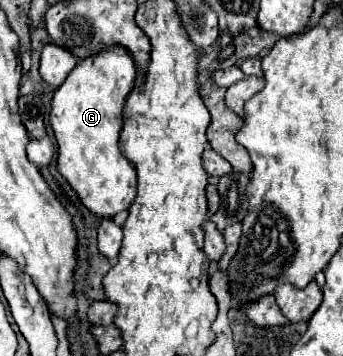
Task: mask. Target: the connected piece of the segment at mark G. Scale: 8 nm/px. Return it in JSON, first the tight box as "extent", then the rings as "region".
{"extent":[50,45,136,261],"region":[[[122,45],[106,47],[102,53],[82,59],[56,89],[50,109],[50,125],[58,143],[58,171],[78,193],[82,203],[104,217],[98,227],[98,249],[116,261],[122,247],[122,227],[114,223],[114,215],[128,209],[136,197],[136,167],[120,151],[118,139],[122,131],[122,107],[134,87],[136,63]]]}

